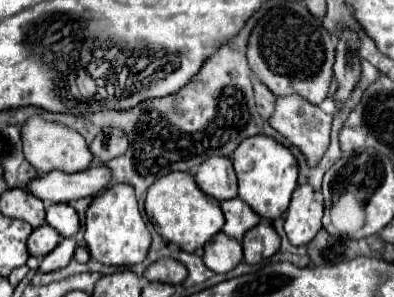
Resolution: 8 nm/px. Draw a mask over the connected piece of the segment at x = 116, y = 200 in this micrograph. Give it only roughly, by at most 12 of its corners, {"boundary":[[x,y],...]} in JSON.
{"boundary":[[112,184],[92,198],[84,238],[92,258],[134,266],[150,232],[134,188]]}

